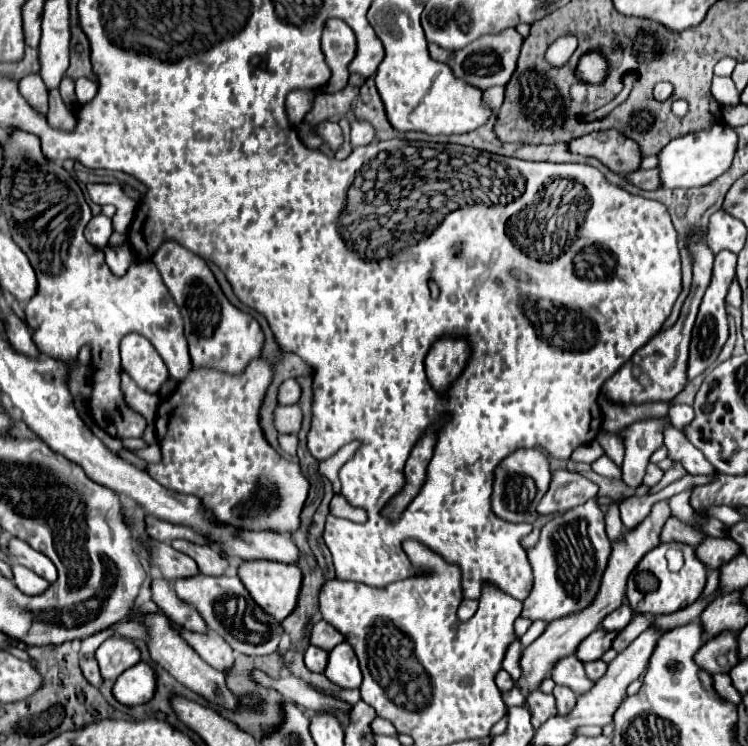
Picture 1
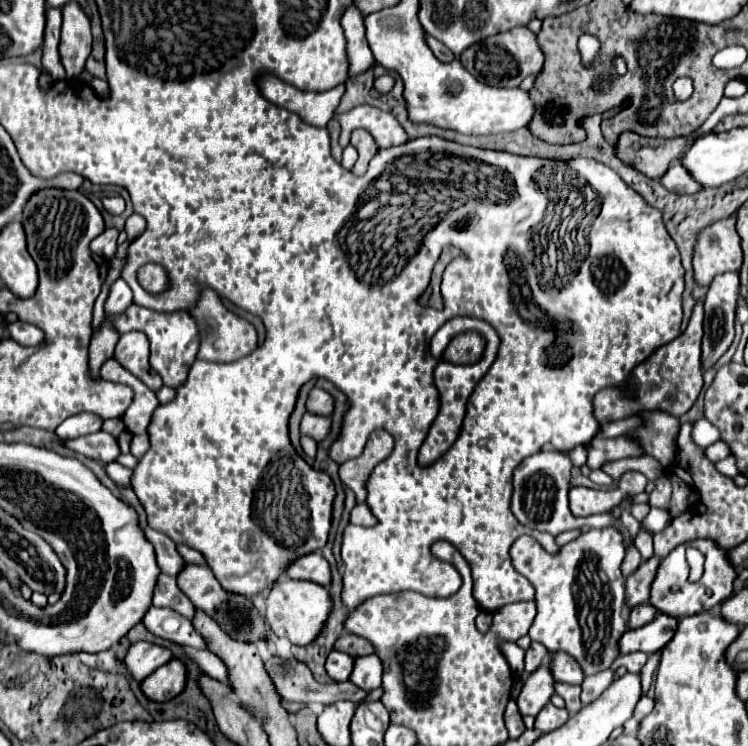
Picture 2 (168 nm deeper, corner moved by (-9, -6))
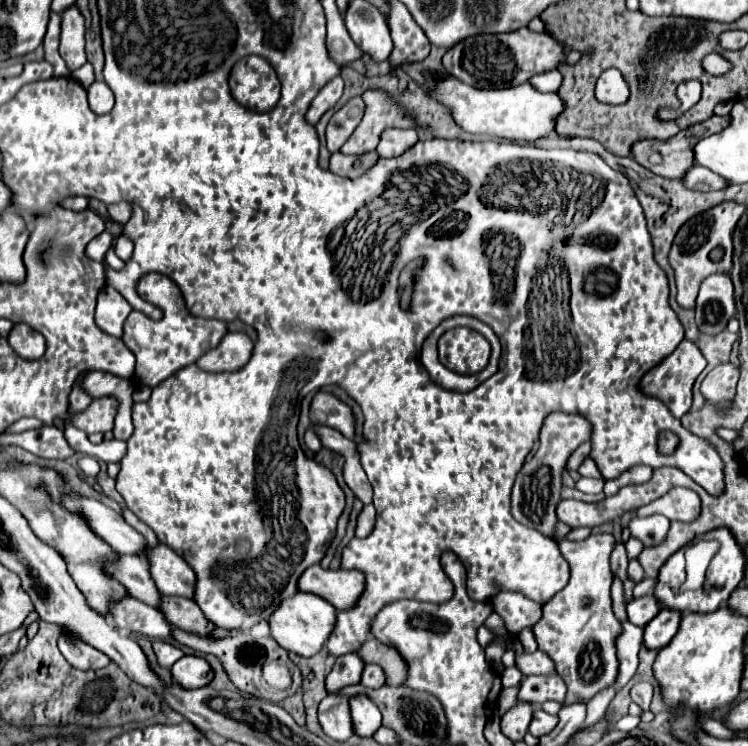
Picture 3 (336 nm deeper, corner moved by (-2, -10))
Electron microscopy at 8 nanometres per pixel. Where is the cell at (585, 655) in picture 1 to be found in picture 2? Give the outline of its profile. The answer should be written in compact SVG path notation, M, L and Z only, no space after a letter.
M656 614L650 624L636 630L626 630L618 640L618 650L620 654L630 654L636 650L652 654L664 648L672 640L676 626L678 626L678 620L674 620L672 616Z

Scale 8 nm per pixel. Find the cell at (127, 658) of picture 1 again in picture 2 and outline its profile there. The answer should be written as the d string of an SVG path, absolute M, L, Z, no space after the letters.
M136 642L128 648L124 656L124 666L134 680L144 680L150 672L170 660L170 650L154 646L150 642Z

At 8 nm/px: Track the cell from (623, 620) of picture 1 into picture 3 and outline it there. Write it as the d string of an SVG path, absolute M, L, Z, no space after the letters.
M647 594L647 596L641 596L641 598L633 598L627 604L629 622L633 622L635 626L641 626L641 628L645 628L647 622L651 618L655 618L659 612L661 612L661 604L659 604L659 600L655 600L653 594Z

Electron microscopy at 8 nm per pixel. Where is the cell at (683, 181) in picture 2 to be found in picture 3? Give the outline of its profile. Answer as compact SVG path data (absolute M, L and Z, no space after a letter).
M695 164L687 174L685 174L685 186L691 190L699 190L699 192L709 192L709 190L723 190L727 188L727 182L723 184L721 176L715 176L715 172L711 172L709 168L703 168L699 164Z

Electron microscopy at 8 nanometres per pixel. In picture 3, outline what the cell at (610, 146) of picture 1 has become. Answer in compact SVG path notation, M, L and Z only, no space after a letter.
M711 116L709 120L701 122L701 124L695 124L683 132L679 132L677 136L669 138L669 140L641 140L637 144L633 144L633 156L635 160L645 166L647 170L659 174L659 176L665 176L665 178L683 178L687 174L687 170L695 164L695 158L693 158L693 148L695 144L701 140L701 138L707 138L711 134L717 134L721 132L723 128L727 128L731 122L729 116Z

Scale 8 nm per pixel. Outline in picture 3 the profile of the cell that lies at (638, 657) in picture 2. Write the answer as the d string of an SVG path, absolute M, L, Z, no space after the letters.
M635 684L630 691L630 695L632 701L639 705L642 710L650 710L650 699L653 696L653 686L651 684Z

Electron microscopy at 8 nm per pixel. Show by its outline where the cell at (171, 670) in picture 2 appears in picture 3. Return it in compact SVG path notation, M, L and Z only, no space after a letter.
M183 656L175 662L171 672L183 688L203 688L213 680L213 670L201 656Z

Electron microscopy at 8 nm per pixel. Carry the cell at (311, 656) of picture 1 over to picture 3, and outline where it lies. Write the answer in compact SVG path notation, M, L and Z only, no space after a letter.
M345 654L345 656L337 658L325 680L327 692L335 694L345 686L359 684L363 668L365 668L365 662L357 654Z

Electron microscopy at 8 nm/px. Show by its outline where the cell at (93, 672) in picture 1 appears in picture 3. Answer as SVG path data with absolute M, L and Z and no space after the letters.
M61 634L59 636L59 650L67 658L67 662L73 664L79 670L103 668L103 666L109 664L109 658L103 652L91 648L85 642L75 640L71 634Z

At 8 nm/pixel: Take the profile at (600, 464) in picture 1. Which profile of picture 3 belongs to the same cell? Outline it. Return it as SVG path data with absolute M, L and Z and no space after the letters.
M581 478L577 484L575 484L575 488L577 490L581 490L581 492L585 492L585 494L601 494L603 492L603 484L605 484L605 480L593 480L593 478Z

